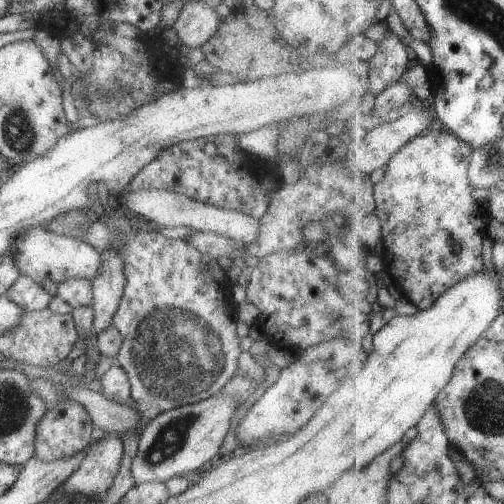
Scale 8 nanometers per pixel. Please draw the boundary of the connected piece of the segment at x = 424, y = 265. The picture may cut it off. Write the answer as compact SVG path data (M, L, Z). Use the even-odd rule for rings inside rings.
M429 128L394 154L374 185L374 213L382 220L383 226L384 253L377 263L381 278L392 279L403 290L403 295L420 310L431 308L459 280L485 270L483 248L485 238L489 237L489 220L493 214L473 196L475 188L469 180L473 151L471 144L459 140L455 133Z

